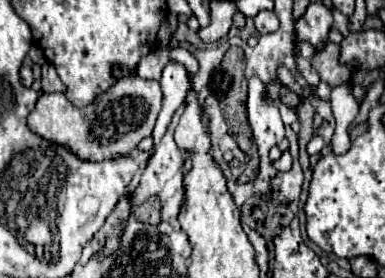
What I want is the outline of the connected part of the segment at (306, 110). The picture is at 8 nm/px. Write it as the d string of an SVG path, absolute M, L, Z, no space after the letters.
M301 101L297 105L297 117L299 117L299 123L301 123L301 131L299 131L299 163L303 169L309 167L309 155L307 155L307 143L309 139L313 137L313 121L314 121L315 109L309 101Z

